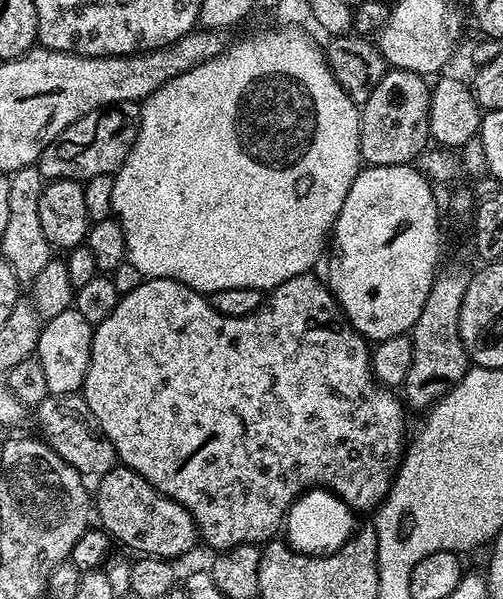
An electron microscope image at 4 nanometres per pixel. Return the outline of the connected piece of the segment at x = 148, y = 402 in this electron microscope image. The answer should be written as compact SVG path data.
M306 273L299 274L296 278L286 280L265 297L261 309L254 311L253 314L242 316L241 318L218 313L205 295L199 294L197 290L186 288L181 282L175 282L169 278L149 278L138 288L134 288L134 292L123 295L118 304L118 308L114 308L114 312L110 312L110 316L106 316L106 320L102 320L102 324L98 324L92 331L92 359L88 365L84 389L82 391L82 396L86 400L90 412L94 412L94 416L98 420L102 432L112 441L112 447L116 449L117 459L119 459L123 465L127 466L128 469L133 470L138 476L145 478L159 494L165 494L167 498L173 498L175 502L182 504L188 509L196 525L197 535L199 535L202 542L205 542L206 545L213 546L213 551L219 552L221 550L229 550L235 546L255 546L257 544L267 543L269 539L275 535L272 533L274 533L276 529L278 529L278 531L281 529L282 523L285 521L285 513L291 508L292 502L305 490L311 490L312 487L320 487L324 490L328 490L332 494L336 494L337 497L347 504L349 509L355 512L361 512L361 510L369 510L369 512L375 511L380 503L387 498L388 490L392 486L392 480L396 477L396 470L400 466L400 460L404 456L406 449L406 434L404 438L405 403L401 401L397 395L396 399L395 396L392 395L395 393L393 393L389 387L379 385L376 379L372 377L372 360L370 357L369 343L350 325L347 318L344 317L344 311L341 310L340 305L337 304L336 297L332 295L327 285L325 285L321 279L319 282L318 279L312 277L313 275L311 273Z

